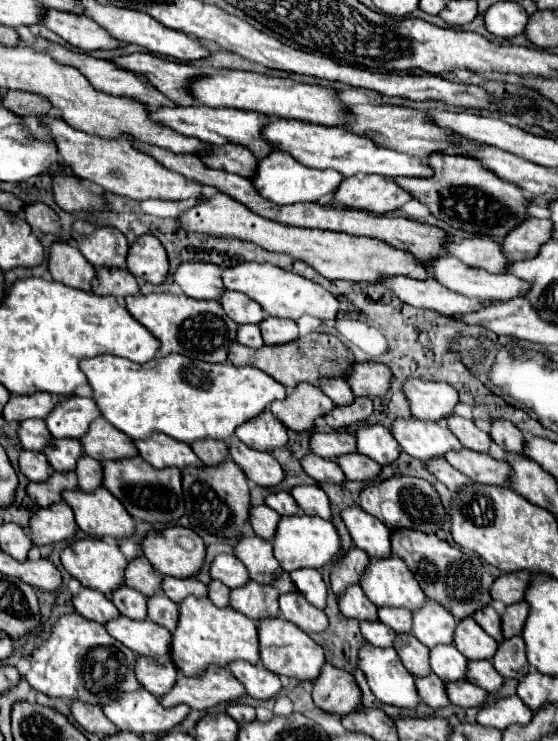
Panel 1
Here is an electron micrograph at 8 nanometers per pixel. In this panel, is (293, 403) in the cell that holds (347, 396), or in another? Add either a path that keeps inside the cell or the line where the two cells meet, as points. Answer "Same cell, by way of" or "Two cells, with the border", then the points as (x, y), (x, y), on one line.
Two cells, with the border (319, 385), (319, 387), (322, 389), (322, 392), (324, 392), (326, 396), (329, 396), (334, 401), (335, 406)

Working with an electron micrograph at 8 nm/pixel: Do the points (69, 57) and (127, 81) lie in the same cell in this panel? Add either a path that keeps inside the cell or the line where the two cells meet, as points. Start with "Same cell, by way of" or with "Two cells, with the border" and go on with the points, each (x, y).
Same cell, by way of (126, 79)

